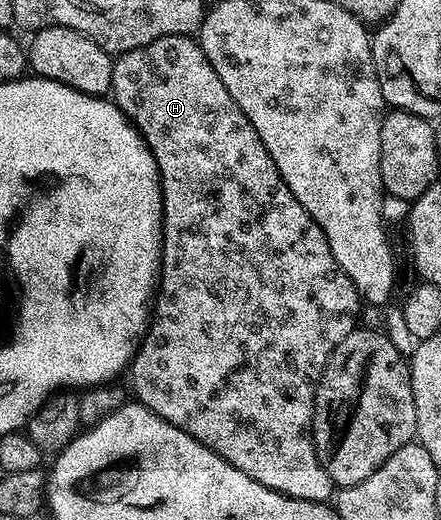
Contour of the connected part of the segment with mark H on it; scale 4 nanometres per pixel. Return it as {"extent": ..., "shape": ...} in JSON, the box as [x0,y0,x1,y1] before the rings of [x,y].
{"extent":[111,36,359,501],"shape":[[[164,36],[142,48],[120,53],[113,61],[111,99],[141,133],[145,145],[151,150],[161,175],[163,197],[161,271],[151,305],[151,323],[127,369],[127,376],[133,379],[136,403],[171,422],[171,426],[191,434],[191,438],[219,454],[219,458],[231,462],[235,470],[243,470],[243,474],[255,478],[255,482],[297,500],[328,501],[334,495],[335,485],[327,470],[323,470],[313,445],[313,394],[315,382],[320,380],[329,355],[355,327],[353,315],[357,312],[359,297],[351,278],[347,278],[339,262],[335,262],[323,230],[319,230],[311,214],[299,206],[295,194],[291,194],[287,182],[283,182],[275,162],[271,162],[267,146],[259,142],[255,126],[251,126],[247,114],[235,106],[235,98],[227,94],[227,86],[223,86],[219,74],[215,74],[211,62],[207,62],[200,43],[193,36]]]}

